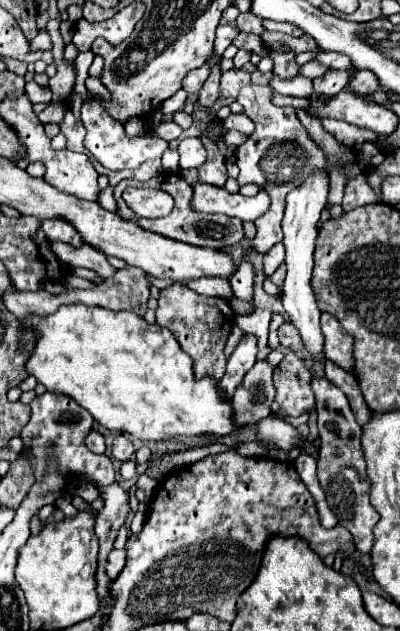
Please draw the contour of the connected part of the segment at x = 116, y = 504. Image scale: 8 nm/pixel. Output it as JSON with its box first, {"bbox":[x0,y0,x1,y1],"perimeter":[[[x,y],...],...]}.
{"bbox":[96,483,130,601],"perimeter":[[[118,483],[108,485],[108,487],[98,487],[100,489],[100,497],[104,499],[104,507],[96,513],[96,537],[100,539],[100,555],[98,555],[98,573],[96,573],[96,581],[98,581],[98,595],[100,601],[108,599],[108,587],[110,587],[110,579],[106,577],[106,557],[112,551],[114,539],[118,535],[118,529],[124,525],[126,515],[130,511],[128,505],[128,497],[130,493],[124,491]]]}

